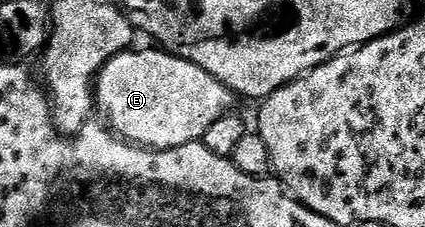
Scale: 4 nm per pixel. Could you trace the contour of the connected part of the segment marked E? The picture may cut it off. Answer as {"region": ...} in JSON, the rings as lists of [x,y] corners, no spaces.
{"region":[[[158,48],[138,49],[118,53],[116,57],[109,59],[93,86],[98,112],[107,116],[106,124],[121,135],[124,141],[141,145],[144,149],[172,149],[202,142],[205,131],[209,131],[209,127],[213,127],[213,123],[217,123],[217,119],[221,119],[234,106],[231,104],[237,101],[236,94],[217,79],[213,79],[209,71],[197,67],[183,57],[174,57]]]}

